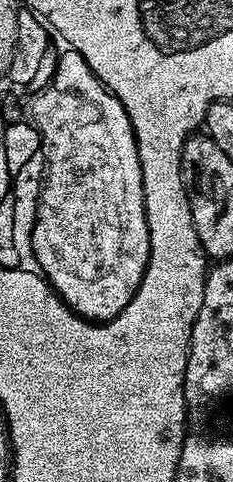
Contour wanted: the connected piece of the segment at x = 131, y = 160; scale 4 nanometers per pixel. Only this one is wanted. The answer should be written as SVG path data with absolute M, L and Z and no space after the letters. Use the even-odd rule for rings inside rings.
M67 48L58 55L52 78L34 97L29 118L43 129L42 148L48 152L50 169L46 189L37 190L33 209L35 250L39 250L39 262L54 278L52 288L70 310L91 322L108 322L133 300L151 251L135 133L119 97L104 86L85 56L76 50Z

